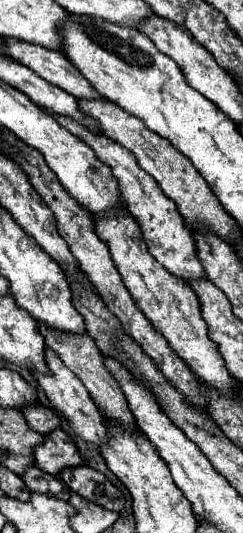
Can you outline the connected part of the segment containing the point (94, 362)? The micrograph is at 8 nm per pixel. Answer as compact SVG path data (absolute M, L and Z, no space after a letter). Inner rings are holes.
M39 324L39 332L45 338L45 344L55 350L59 354L59 358L63 360L63 364L85 384L85 388L89 390L93 402L97 402L97 408L105 414L105 418L113 418L117 420L125 430L135 430L135 418L127 406L127 398L123 396L121 388L117 386L117 380L109 374L109 370L103 364L103 356L97 350L95 342L87 336L87 334L67 334L67 332L59 332L53 330L45 324Z

